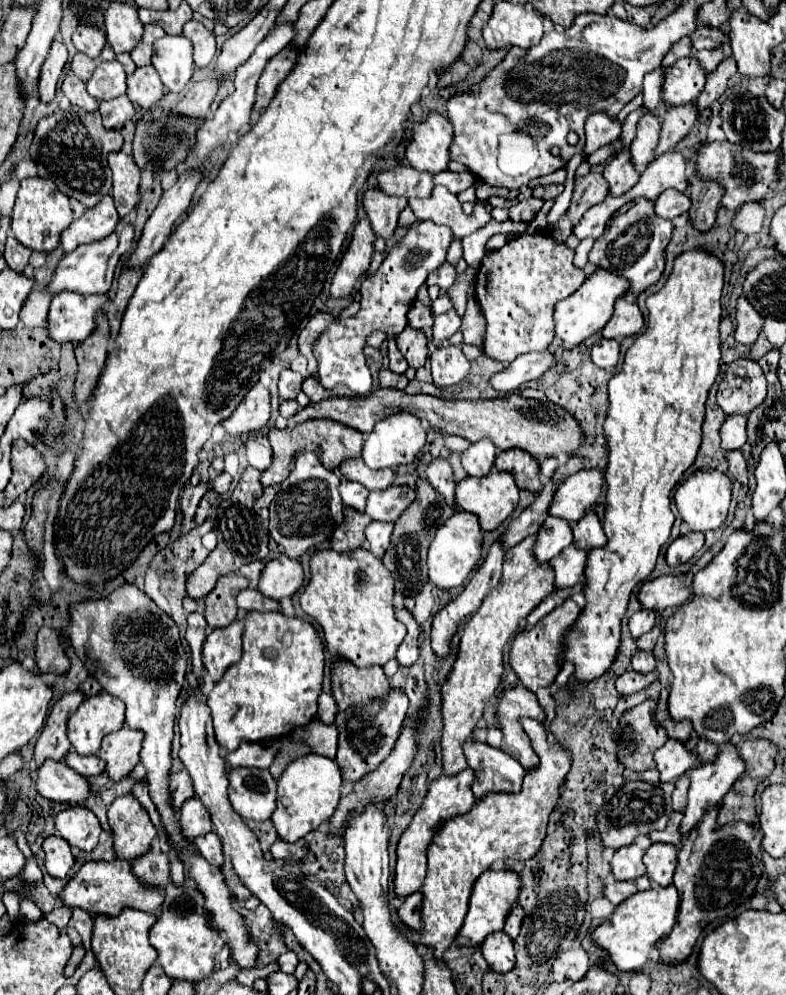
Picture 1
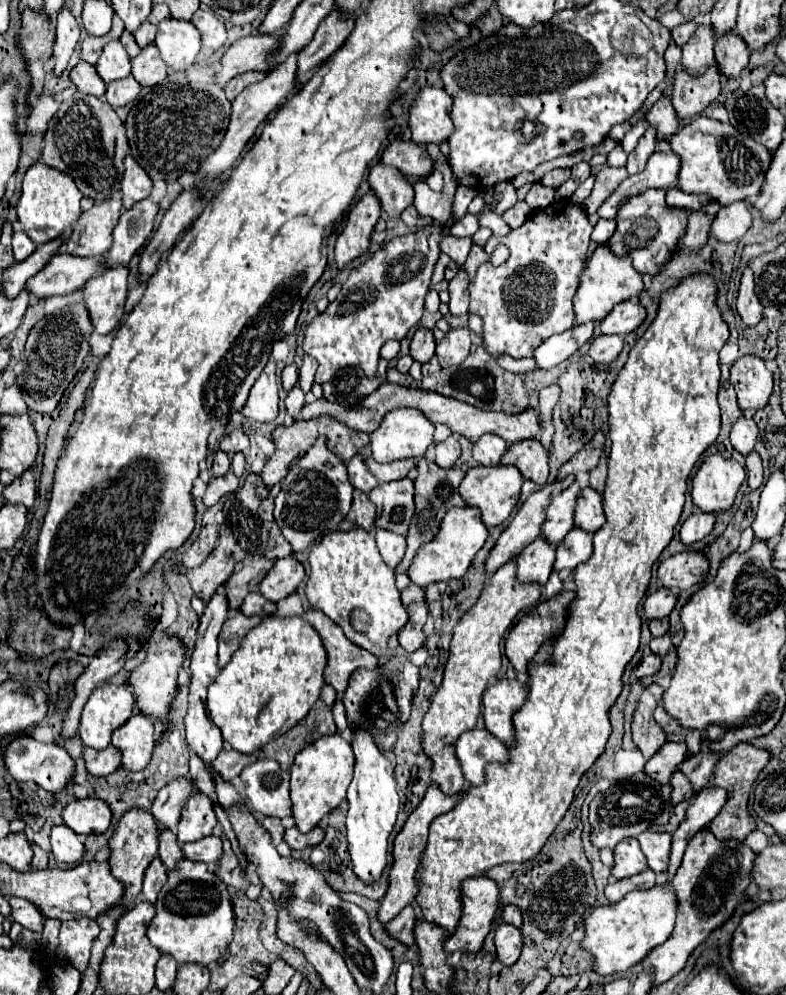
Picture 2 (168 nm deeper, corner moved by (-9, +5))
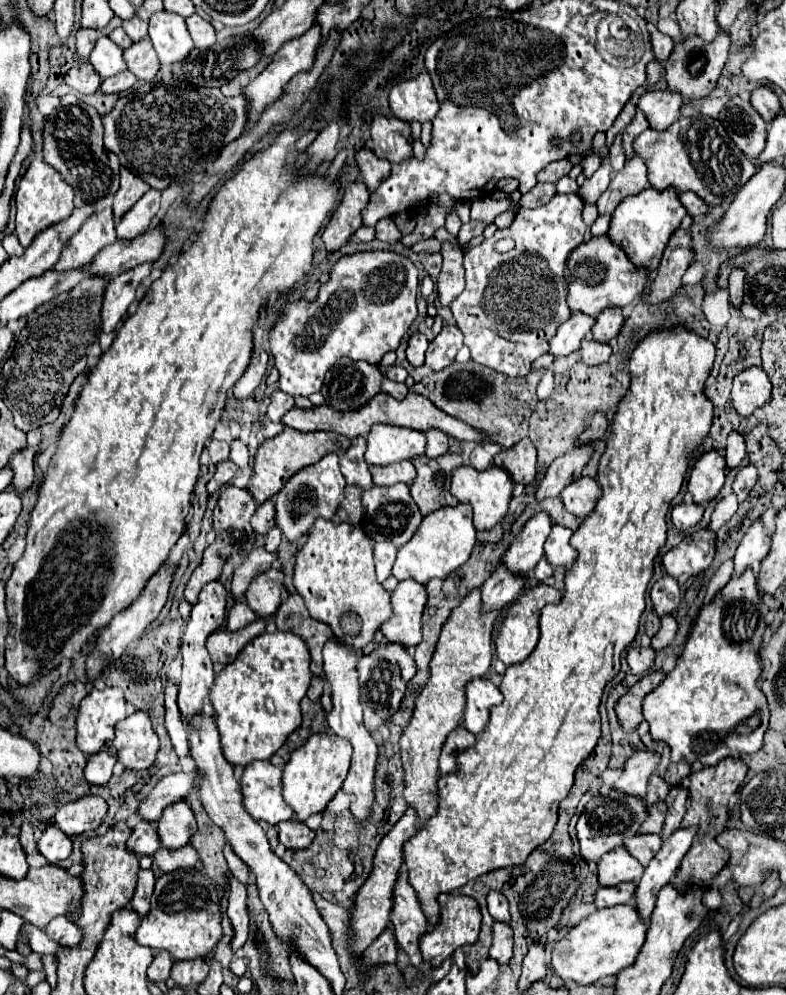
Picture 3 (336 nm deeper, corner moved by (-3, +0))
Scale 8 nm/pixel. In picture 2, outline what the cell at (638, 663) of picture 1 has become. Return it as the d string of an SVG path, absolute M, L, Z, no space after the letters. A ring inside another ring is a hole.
M670 632L664 634L664 636L660 636L660 638L652 638L652 640L650 640L650 648L652 648L656 654L660 654L660 656L664 656L664 654L670 650L670 644L672 644Z

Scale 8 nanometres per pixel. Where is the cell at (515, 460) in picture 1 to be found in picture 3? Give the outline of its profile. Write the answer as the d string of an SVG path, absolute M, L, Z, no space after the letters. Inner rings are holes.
M526 437L522 441L518 441L514 447L500 451L494 457L494 465L508 471L508 475L514 483L530 485L536 479L536 447Z

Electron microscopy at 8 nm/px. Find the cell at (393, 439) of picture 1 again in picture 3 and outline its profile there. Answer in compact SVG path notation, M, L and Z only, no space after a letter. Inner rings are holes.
M376 423L368 437L366 463L368 465L390 465L404 459L414 459L416 455L424 455L426 437L422 431L414 431L408 427L382 425Z

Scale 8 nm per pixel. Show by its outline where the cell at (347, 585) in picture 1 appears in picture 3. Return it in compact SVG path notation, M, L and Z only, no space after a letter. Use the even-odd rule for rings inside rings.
M316 519L308 533L308 541L296 557L294 587L304 597L306 609L314 619L330 625L342 643L360 651L372 643L376 629L380 629L392 615L390 593L376 581L372 539L360 527L350 523L334 525L332 521ZM346 611L356 611L362 617L362 631L356 637L344 635L338 625L340 615Z

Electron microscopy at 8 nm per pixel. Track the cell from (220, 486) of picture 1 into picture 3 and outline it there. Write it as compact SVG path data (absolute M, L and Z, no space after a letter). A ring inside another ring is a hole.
M232 441L230 447L232 447L232 451L230 451L230 461L236 463L240 469L248 467L248 449L246 449L246 445L244 445L242 441Z

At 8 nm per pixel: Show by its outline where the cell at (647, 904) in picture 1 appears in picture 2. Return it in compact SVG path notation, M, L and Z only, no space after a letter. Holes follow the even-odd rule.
M654 886L626 894L616 904L594 908L584 920L584 938L580 948L592 956L592 972L600 976L624 972L636 966L652 948L666 942L676 920L676 896L672 886Z

